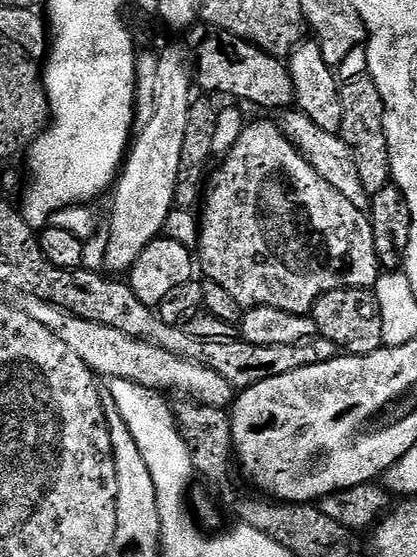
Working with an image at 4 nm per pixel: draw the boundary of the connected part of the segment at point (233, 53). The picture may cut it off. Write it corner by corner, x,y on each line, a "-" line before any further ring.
225,29
208,30
208,35
203,35
195,43
195,55
193,51
194,86
203,93
215,95
232,95
240,104
252,103
255,107
264,107
267,111
282,112
295,103
295,86
291,76
290,66
282,58
270,55
259,47
239,39
233,33

